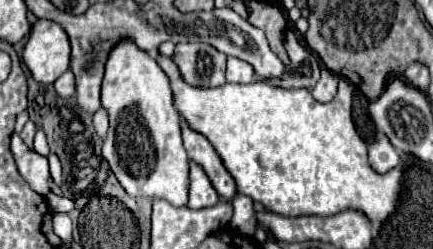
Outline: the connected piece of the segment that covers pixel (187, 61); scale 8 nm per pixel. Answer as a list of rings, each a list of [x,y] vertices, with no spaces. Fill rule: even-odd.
[[[206,43],[176,45],[174,63],[182,71],[186,83],[196,87],[220,87],[226,83],[226,55]]]

